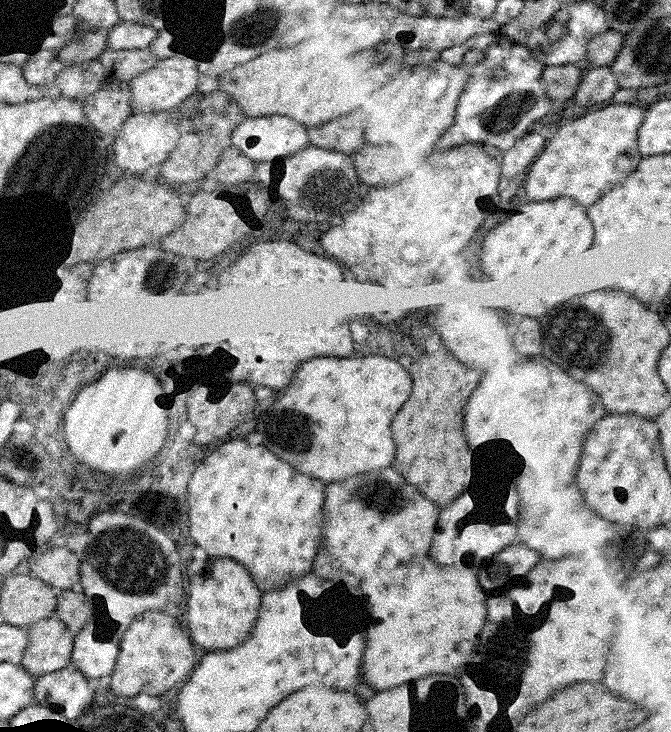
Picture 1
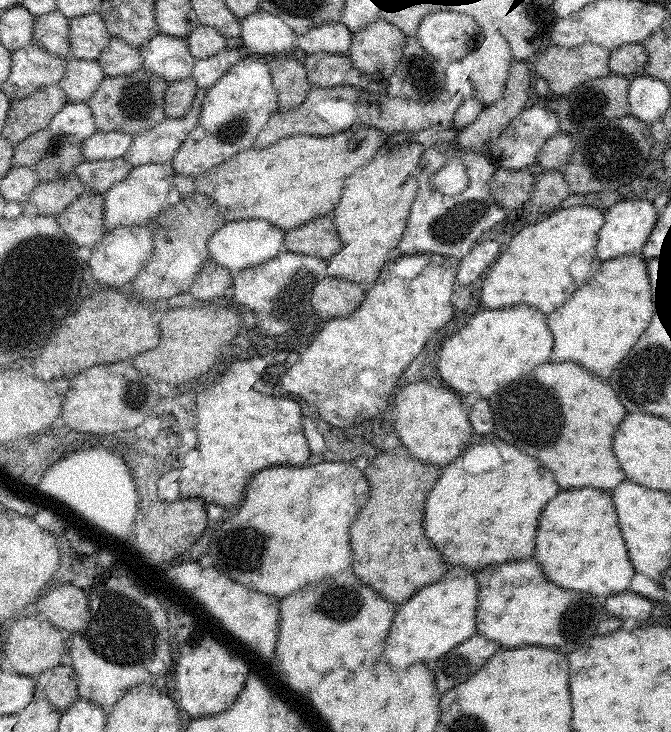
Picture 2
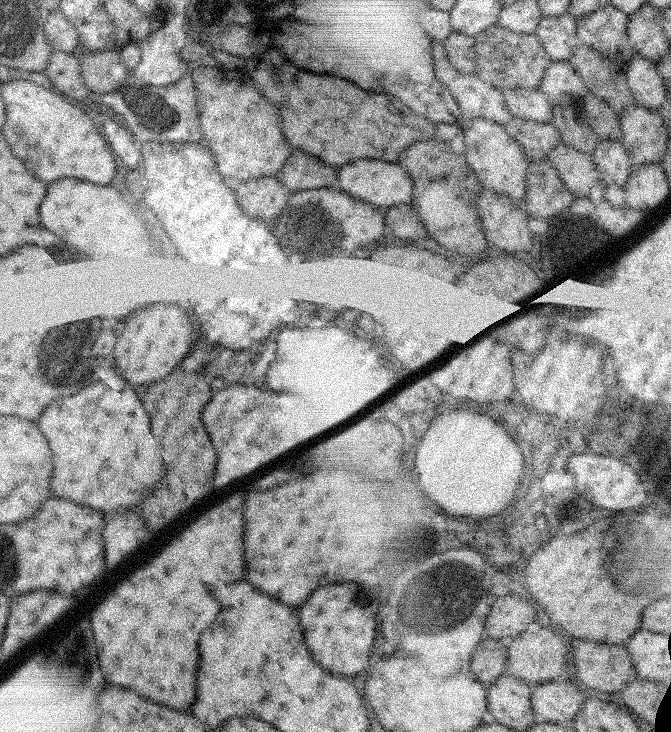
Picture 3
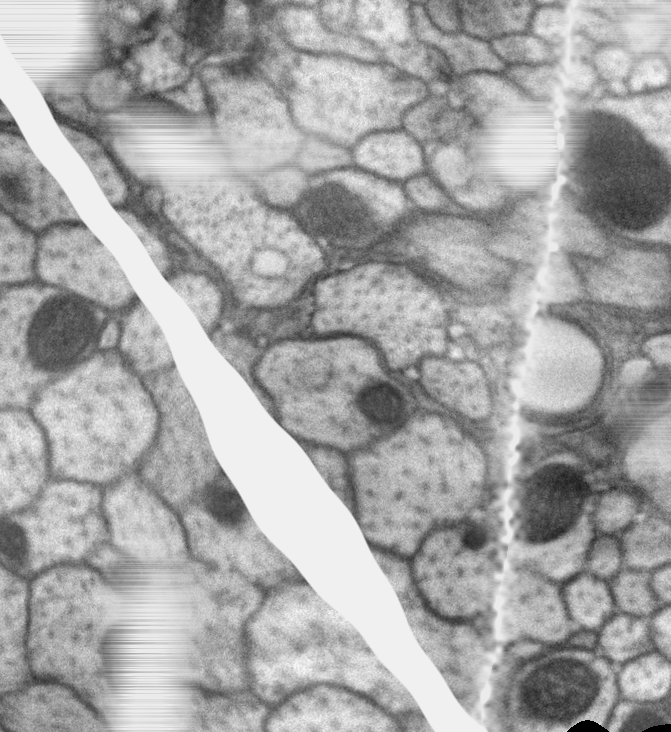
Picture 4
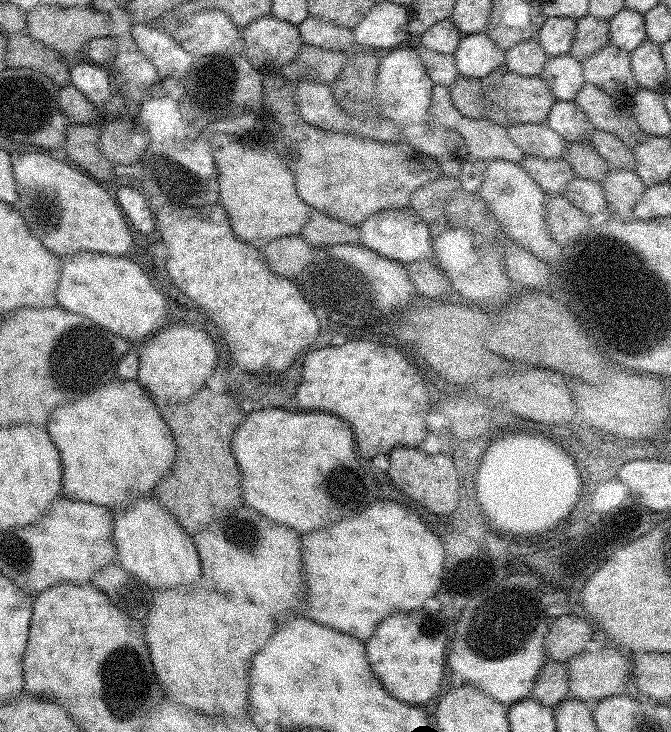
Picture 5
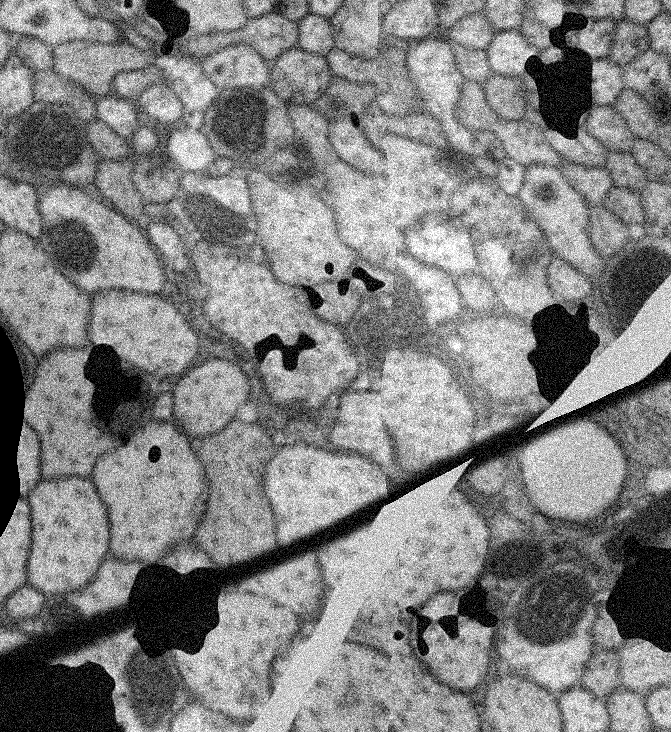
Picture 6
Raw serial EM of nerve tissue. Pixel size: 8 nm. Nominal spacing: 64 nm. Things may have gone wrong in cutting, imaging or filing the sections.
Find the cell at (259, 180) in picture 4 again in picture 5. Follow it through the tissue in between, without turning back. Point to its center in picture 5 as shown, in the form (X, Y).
(290, 256)

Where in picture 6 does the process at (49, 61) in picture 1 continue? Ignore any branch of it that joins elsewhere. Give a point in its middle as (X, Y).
(660, 203)

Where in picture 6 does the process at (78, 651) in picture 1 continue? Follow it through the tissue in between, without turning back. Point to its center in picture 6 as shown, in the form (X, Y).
(585, 719)

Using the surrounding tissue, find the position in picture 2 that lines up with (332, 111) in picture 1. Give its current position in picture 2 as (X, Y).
(310, 212)

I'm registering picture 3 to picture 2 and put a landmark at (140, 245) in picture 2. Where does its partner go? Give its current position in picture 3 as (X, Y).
(481, 200)

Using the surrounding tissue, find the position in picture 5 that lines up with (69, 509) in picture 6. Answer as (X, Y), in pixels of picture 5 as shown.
(19, 449)

